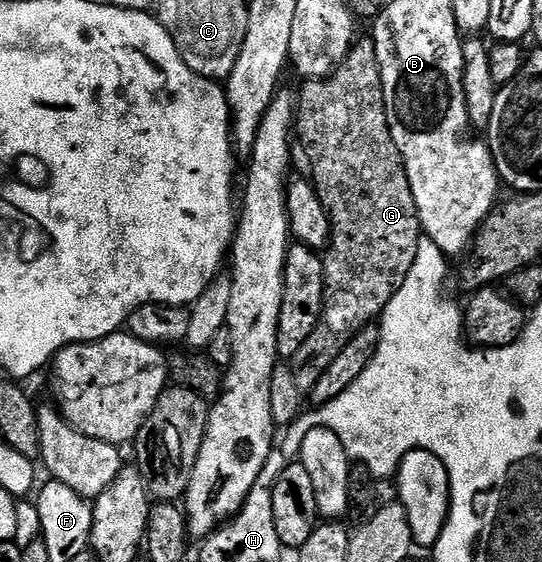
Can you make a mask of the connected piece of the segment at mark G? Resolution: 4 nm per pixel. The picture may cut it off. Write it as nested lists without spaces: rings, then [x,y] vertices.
[[[372,37],[355,41],[349,54],[328,78],[309,80],[304,85],[297,94],[295,134],[301,137],[301,146],[309,157],[308,173],[331,224],[329,244],[323,254],[325,308],[321,311],[321,323],[303,340],[303,348],[299,348],[291,360],[295,384],[302,392],[312,392],[315,384],[319,384],[319,376],[331,368],[345,345],[362,328],[376,323],[395,292],[399,292],[403,280],[407,280],[407,272],[411,272],[411,264],[415,264],[415,252],[419,252],[423,231],[415,196],[411,196],[405,161],[387,124],[383,80]]]

